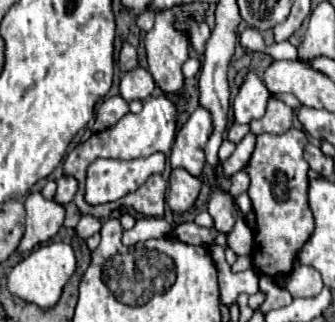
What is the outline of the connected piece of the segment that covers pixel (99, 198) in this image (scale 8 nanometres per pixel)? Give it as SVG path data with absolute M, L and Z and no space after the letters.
M154 153L144 159L132 159L132 161L122 161L122 159L98 159L90 163L86 169L86 191L84 191L84 201L90 205L102 205L116 201L132 191L136 191L150 175L162 173L164 171L164 153Z

